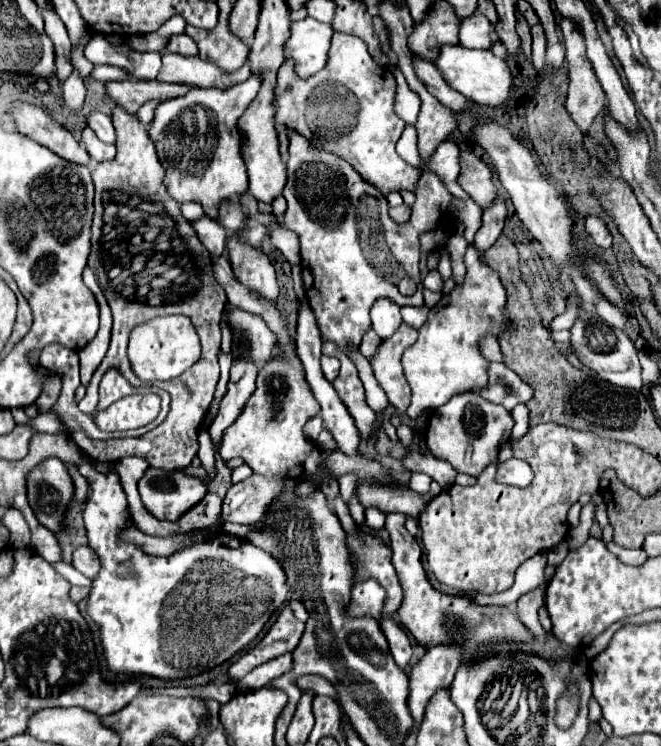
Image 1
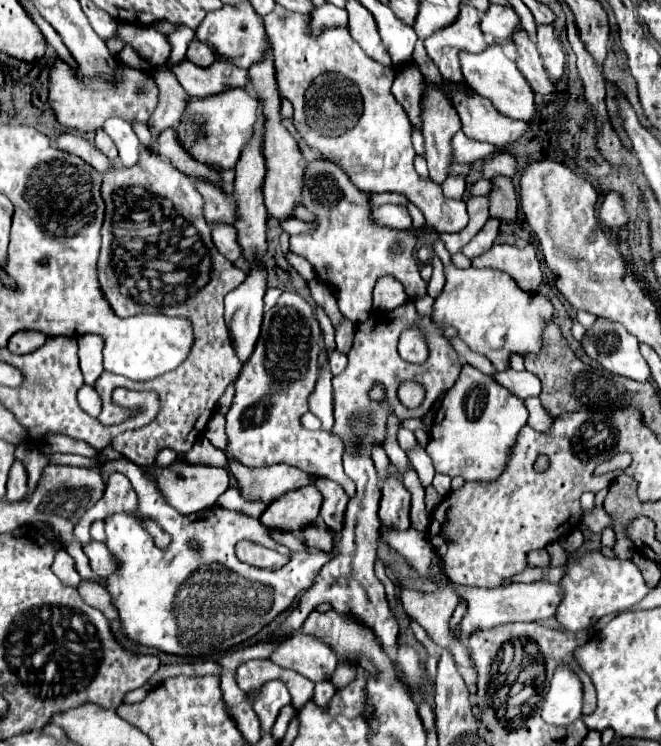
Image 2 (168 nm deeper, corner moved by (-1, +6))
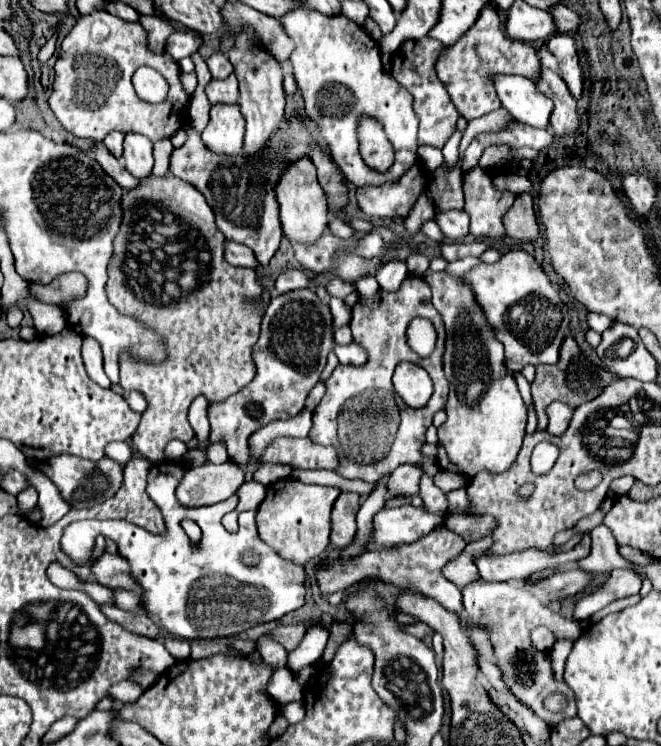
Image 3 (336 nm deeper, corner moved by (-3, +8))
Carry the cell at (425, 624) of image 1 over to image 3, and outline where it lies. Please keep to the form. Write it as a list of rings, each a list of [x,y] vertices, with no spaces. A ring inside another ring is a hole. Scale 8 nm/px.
[[[412,464],[398,466],[388,476],[388,492],[392,496],[414,496],[418,494],[418,482],[420,482],[422,470]]]

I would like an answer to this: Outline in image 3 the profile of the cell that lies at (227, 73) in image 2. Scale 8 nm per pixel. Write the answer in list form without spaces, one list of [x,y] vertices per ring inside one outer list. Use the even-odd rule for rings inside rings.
[[[230,74],[224,80],[212,78],[206,86],[206,96],[212,104],[218,104],[218,102],[234,104],[234,102],[238,102],[238,80],[236,80],[236,76]]]

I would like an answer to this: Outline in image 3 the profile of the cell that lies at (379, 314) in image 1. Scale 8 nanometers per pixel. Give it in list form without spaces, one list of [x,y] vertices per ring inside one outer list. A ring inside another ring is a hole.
[[[392,260],[392,262],[386,262],[378,274],[376,274],[376,280],[380,284],[380,288],[384,292],[396,292],[404,278],[408,276],[408,268],[406,268],[406,262],[398,262],[398,260]]]

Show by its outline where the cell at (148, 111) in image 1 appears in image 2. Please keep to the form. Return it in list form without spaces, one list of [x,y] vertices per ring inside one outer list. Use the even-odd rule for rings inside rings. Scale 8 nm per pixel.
[[[158,68],[154,70],[154,80],[158,84],[160,96],[158,96],[158,106],[152,114],[152,118],[148,120],[148,128],[152,132],[152,136],[156,138],[162,130],[176,126],[176,122],[180,122],[180,116],[184,114],[184,106],[188,104],[188,94],[184,92],[184,88],[180,86],[178,78],[174,78],[174,74],[166,68]]]

